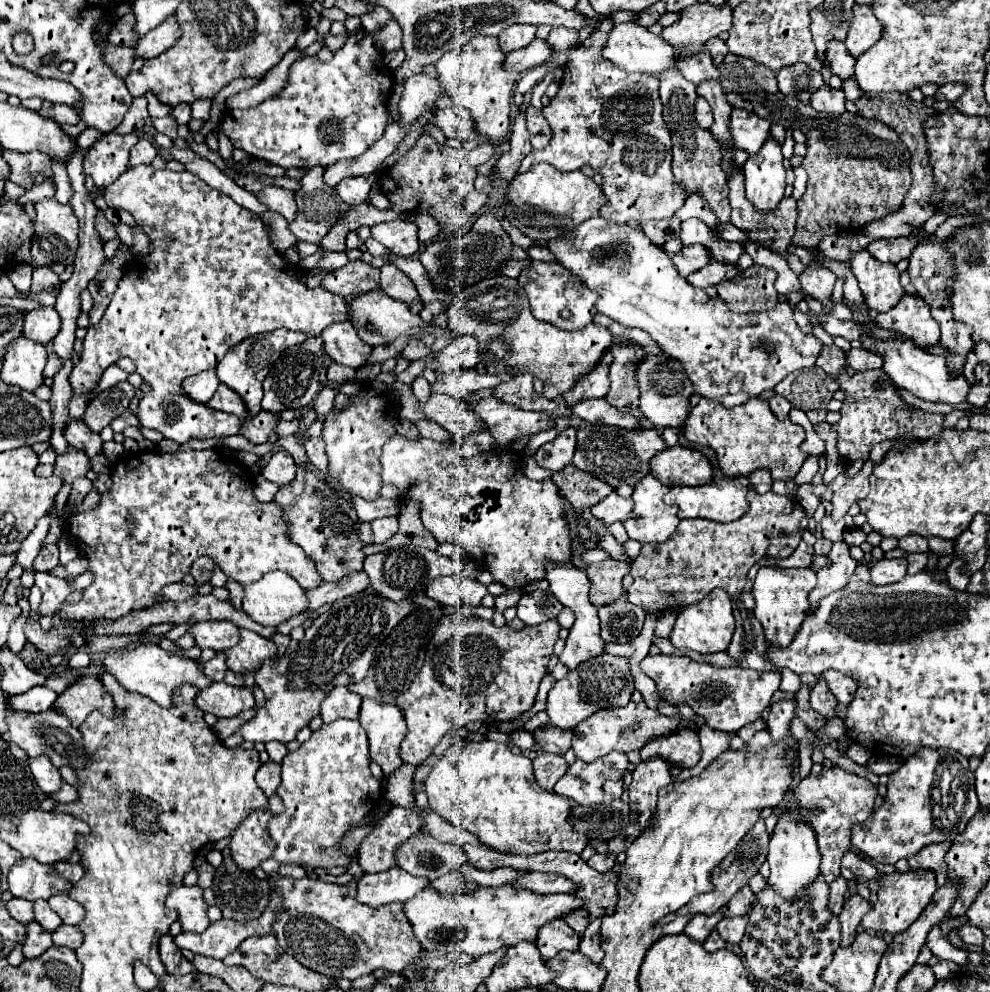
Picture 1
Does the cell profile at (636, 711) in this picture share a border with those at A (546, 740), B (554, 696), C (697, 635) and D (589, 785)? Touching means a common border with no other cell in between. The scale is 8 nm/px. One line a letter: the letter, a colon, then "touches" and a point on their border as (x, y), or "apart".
A: touches (572, 737)
B: touches (600, 709)
C: apart
D: touches (585, 761)

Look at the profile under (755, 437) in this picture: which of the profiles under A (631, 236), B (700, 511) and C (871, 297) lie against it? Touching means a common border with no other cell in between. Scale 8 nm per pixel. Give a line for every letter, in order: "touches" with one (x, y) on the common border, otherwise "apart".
A: touches (729, 407)
B: touches (736, 477)
C: apart

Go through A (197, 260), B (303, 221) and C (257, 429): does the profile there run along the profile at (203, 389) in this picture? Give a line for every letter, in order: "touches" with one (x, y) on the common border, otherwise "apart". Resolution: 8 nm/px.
A: touches (187, 378)
B: apart
C: apart

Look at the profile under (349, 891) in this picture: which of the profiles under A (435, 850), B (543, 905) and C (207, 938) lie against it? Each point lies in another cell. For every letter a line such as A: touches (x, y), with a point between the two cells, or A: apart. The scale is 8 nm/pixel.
A: apart
B: touches (410, 927)
C: touches (280, 905)

